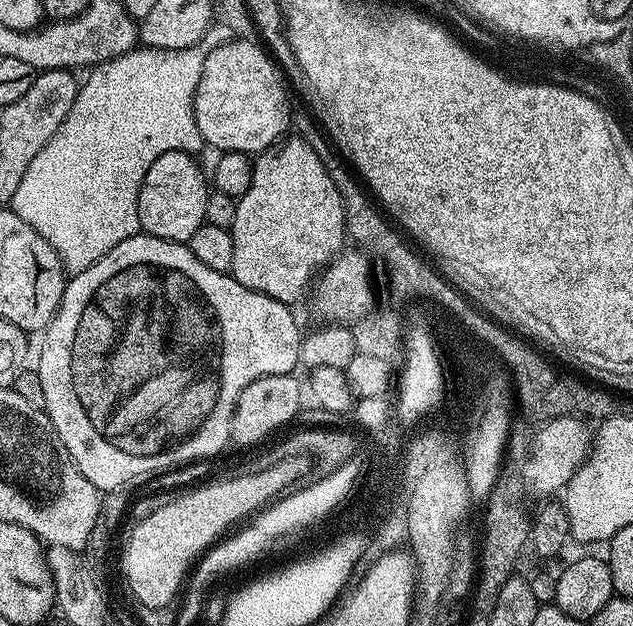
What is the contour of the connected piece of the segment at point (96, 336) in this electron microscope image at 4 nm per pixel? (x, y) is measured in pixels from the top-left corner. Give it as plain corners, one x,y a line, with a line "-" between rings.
144,232
123,240
123,244
115,244
115,248
111,248
107,256
91,264
91,268
72,275
66,281
55,316
43,331
45,343
41,346
41,355
37,358
35,369
42,381
45,397
43,409
49,415
79,472
83,472
83,476
87,476
87,480
91,480
97,490
120,491
127,486
133,475
143,477
145,473
151,473
153,470
168,471
169,466
177,466
180,462
213,458
225,445
228,447
231,442
231,420
243,388
247,388
251,380
259,380
268,374
293,374
298,369
303,332
297,328
297,322
289,310
292,309
286,303
239,284
239,280
235,280
232,273
224,274
215,272
215,268
207,268
207,264
195,260
195,252
191,252
186,243
152,238

